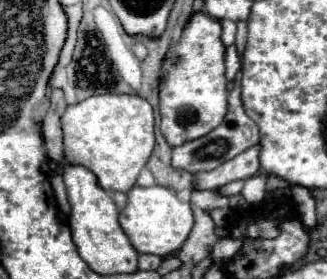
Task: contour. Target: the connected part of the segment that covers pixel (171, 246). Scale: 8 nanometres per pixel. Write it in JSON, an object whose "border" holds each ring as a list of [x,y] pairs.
{"border":[[[151,186],[151,188],[131,188],[127,194],[127,206],[119,212],[119,224],[123,228],[123,232],[127,234],[127,238],[131,240],[133,248],[141,254],[155,254],[155,256],[169,256],[173,252],[177,252],[183,242],[187,240],[191,228],[193,228],[193,210],[191,210],[190,202],[187,202],[187,197],[190,197],[191,188],[184,189],[184,192],[179,191],[175,195],[173,190],[165,188],[165,186]]]}

